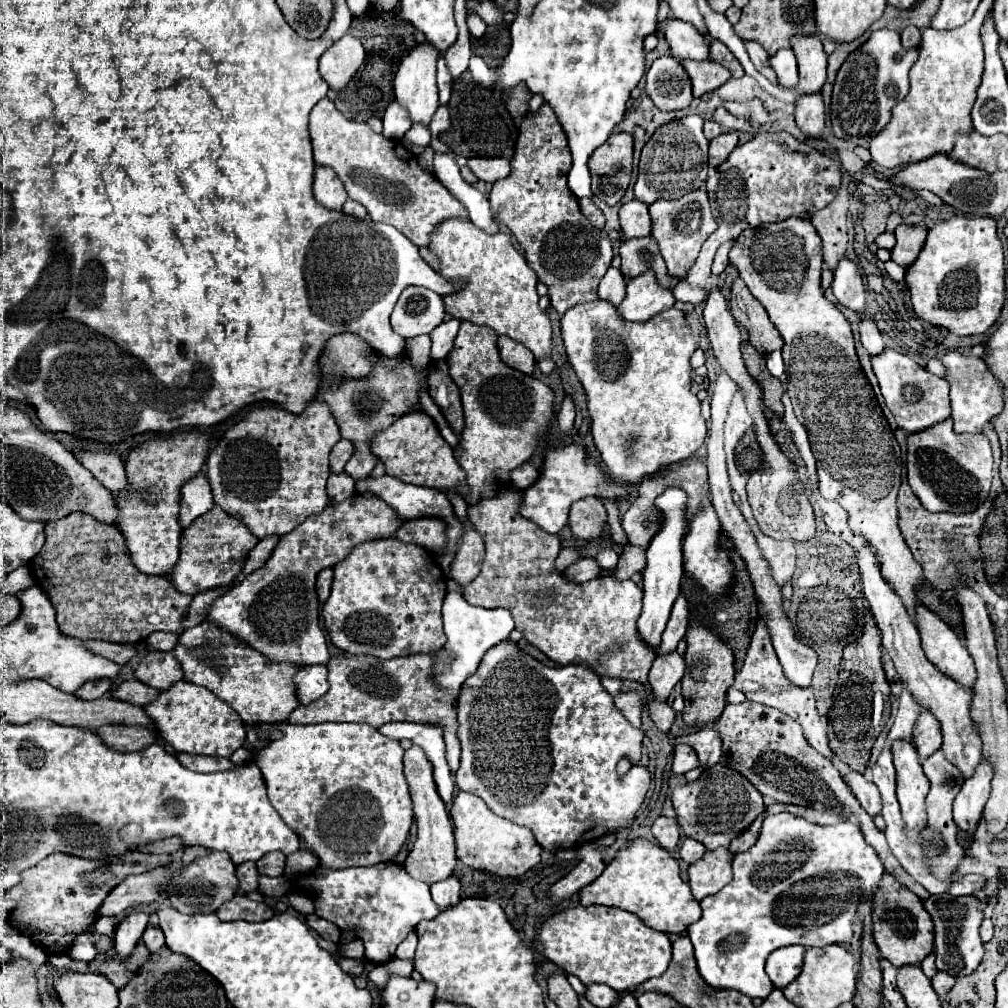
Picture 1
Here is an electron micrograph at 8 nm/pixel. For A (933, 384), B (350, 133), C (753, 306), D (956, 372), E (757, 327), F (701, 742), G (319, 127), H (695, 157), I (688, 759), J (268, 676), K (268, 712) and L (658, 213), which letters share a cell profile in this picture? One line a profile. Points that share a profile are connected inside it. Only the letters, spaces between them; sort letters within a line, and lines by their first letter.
A
B G
C E
D
F
H
I
J K
L

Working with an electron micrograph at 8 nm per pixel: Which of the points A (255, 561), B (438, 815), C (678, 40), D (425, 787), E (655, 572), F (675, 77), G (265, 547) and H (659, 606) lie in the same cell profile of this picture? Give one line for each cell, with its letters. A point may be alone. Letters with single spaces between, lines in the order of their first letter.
A G
B D
C
E H
F

